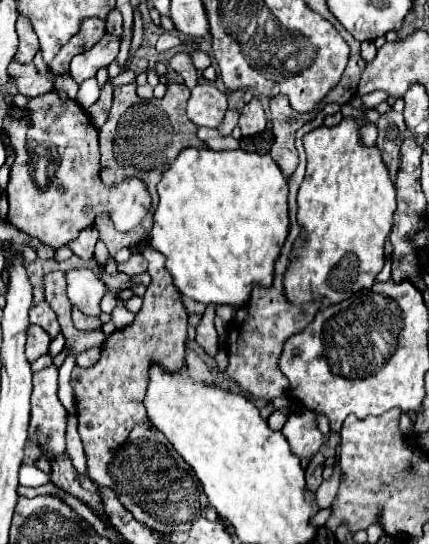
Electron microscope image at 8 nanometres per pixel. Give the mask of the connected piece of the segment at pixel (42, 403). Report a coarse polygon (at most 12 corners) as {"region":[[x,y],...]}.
{"region":[[57,368],[33,374],[29,438],[63,454],[67,410]]}

